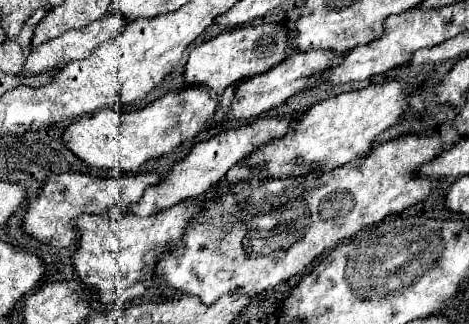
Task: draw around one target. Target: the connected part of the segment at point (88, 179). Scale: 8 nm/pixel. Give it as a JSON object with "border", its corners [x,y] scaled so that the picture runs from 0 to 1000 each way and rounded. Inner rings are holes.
{"border":[[[168,531],[113,537],[96,556],[79,611],[62,630],[58,660],[45,685],[45,704],[53,722],[62,722],[66,735],[79,735],[92,753],[143,765],[168,747],[168,722],[151,698],[156,673],[173,660],[220,660],[220,648],[232,648],[241,630],[292,623],[309,593],[309,580],[335,562],[339,562],[339,537],[330,531],[292,537],[292,543],[245,543],[245,549],[211,549],[211,543],[186,543]]]}

